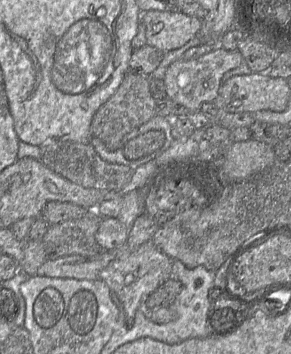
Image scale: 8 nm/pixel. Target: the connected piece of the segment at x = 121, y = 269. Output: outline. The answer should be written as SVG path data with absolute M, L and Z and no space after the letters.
M151 241L141 245L126 258L112 261L100 272L103 282L115 293L124 307L127 327L131 327L135 313L148 295L173 276L173 259L157 249Z

